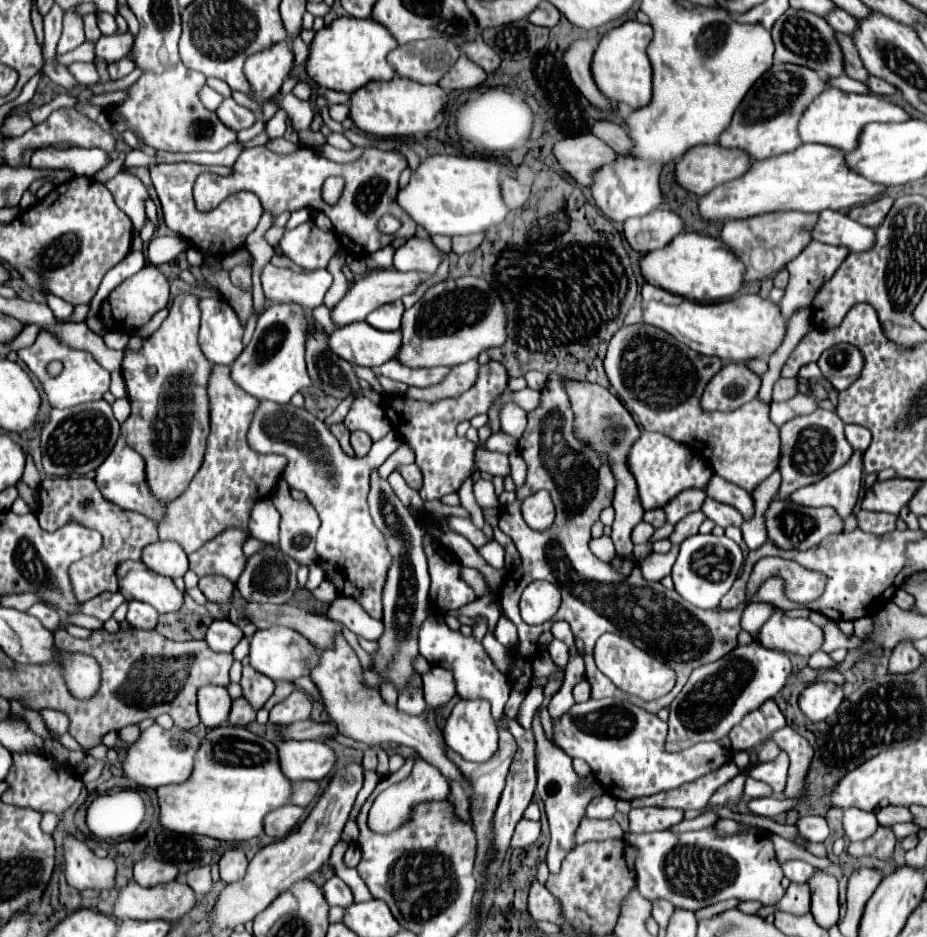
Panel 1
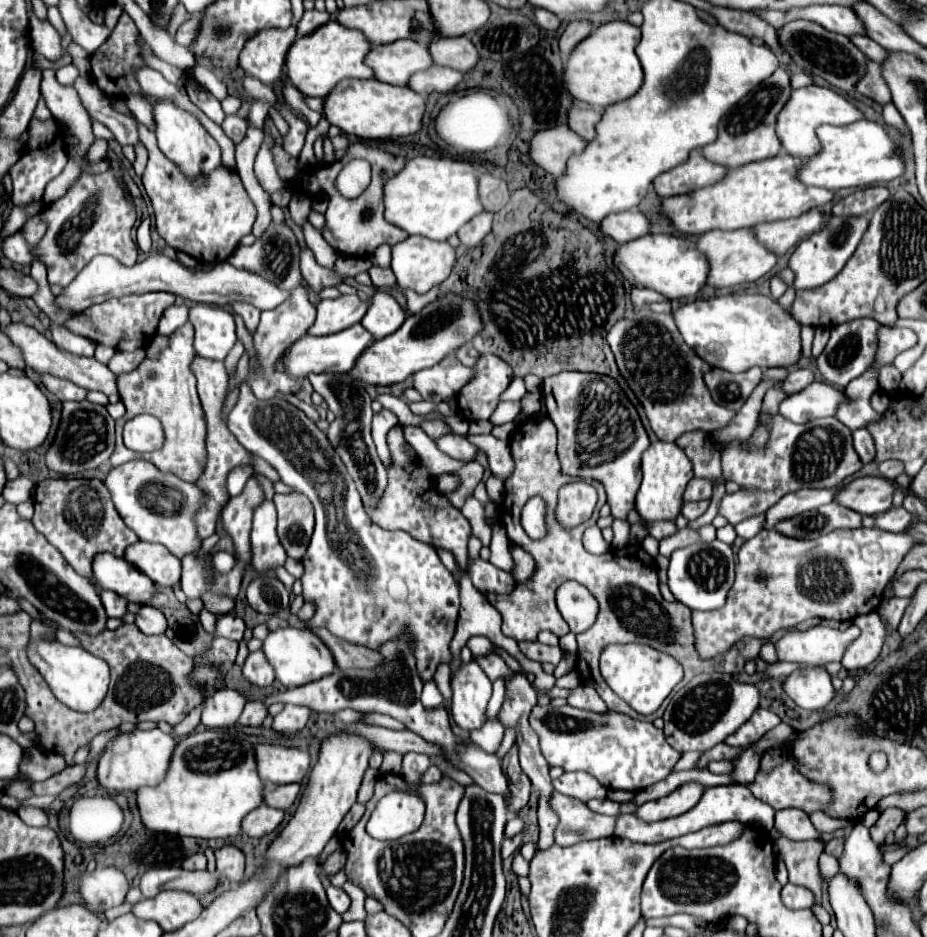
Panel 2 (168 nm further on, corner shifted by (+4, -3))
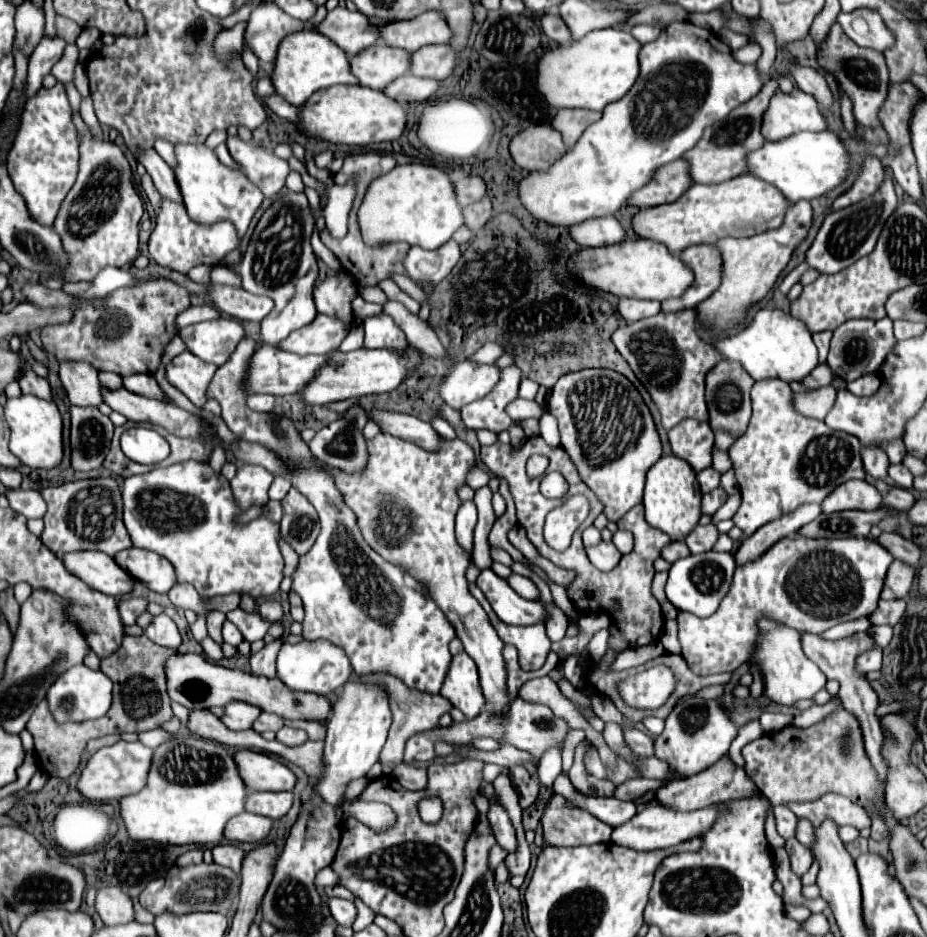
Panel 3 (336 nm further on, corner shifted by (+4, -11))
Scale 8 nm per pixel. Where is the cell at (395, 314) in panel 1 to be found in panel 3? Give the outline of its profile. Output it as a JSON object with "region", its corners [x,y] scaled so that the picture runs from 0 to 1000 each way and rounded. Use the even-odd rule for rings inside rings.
{"region":[[[409,335],[392,342],[394,348],[394,371],[417,371],[417,374],[439,374],[441,365],[433,350],[417,337]]]}

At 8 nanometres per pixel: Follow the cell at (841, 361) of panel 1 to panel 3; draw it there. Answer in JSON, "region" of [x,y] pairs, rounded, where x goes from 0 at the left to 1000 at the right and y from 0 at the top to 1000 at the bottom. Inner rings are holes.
{"region":[[[957,337],[950,342],[914,342],[899,356],[892,388],[899,393],[899,397],[907,406],[920,408],[922,403],[931,401],[931,399],[946,397],[948,391],[953,388],[953,384],[957,382],[957,378],[963,374],[965,365],[968,363],[963,359],[963,344]]]}

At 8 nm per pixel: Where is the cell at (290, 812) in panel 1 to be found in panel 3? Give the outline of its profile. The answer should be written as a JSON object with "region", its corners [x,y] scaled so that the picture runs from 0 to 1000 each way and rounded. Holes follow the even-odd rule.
{"region":[[[262,867],[243,882],[243,894],[249,899],[282,899],[294,882],[292,873],[282,873],[271,867]]]}

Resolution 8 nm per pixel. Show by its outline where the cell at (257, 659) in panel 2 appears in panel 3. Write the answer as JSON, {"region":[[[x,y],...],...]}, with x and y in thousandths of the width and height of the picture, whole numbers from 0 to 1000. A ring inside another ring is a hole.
{"region":[[[294,683],[294,685],[286,687],[284,694],[279,694],[277,698],[271,700],[273,719],[286,721],[286,724],[297,724],[297,704],[299,704],[299,696],[301,696],[303,687],[305,687],[303,683]]]}

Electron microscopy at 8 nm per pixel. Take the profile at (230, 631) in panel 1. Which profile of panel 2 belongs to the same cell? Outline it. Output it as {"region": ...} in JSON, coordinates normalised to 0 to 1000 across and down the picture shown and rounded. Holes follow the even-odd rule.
{"region":[[[245,655],[245,657],[236,657],[234,666],[232,666],[232,679],[241,679],[254,685],[260,685],[264,674],[264,664],[256,657],[256,655]]]}

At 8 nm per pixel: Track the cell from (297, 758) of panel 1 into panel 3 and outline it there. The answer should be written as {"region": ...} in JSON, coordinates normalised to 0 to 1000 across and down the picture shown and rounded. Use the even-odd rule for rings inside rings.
{"region":[[[256,800],[254,815],[258,818],[258,826],[269,843],[303,845],[316,843],[318,839],[316,824],[307,815],[284,803]]]}

